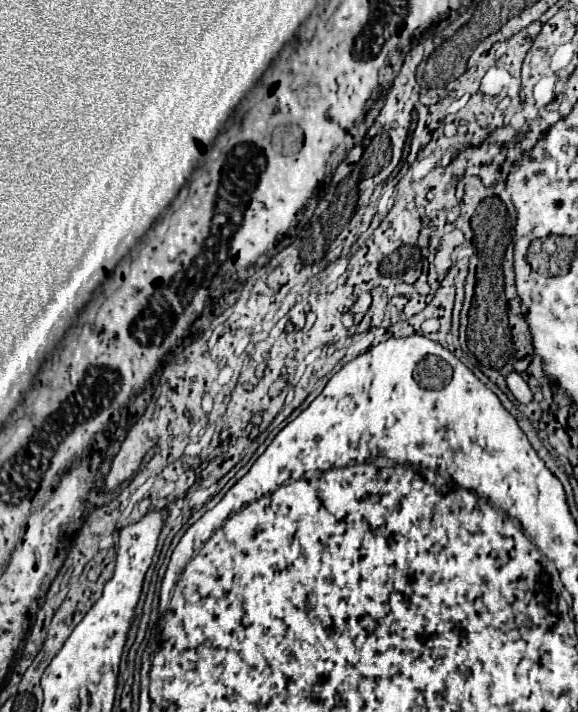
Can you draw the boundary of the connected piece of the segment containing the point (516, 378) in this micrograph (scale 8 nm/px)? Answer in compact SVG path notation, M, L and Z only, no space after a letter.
M518 372L508 374L508 376L506 376L506 384L508 384L508 388L512 390L512 394L516 396L518 402L522 402L522 404L532 402L532 398L534 398L534 396L532 396L532 390L528 388L526 380L522 380L522 376L520 376Z

